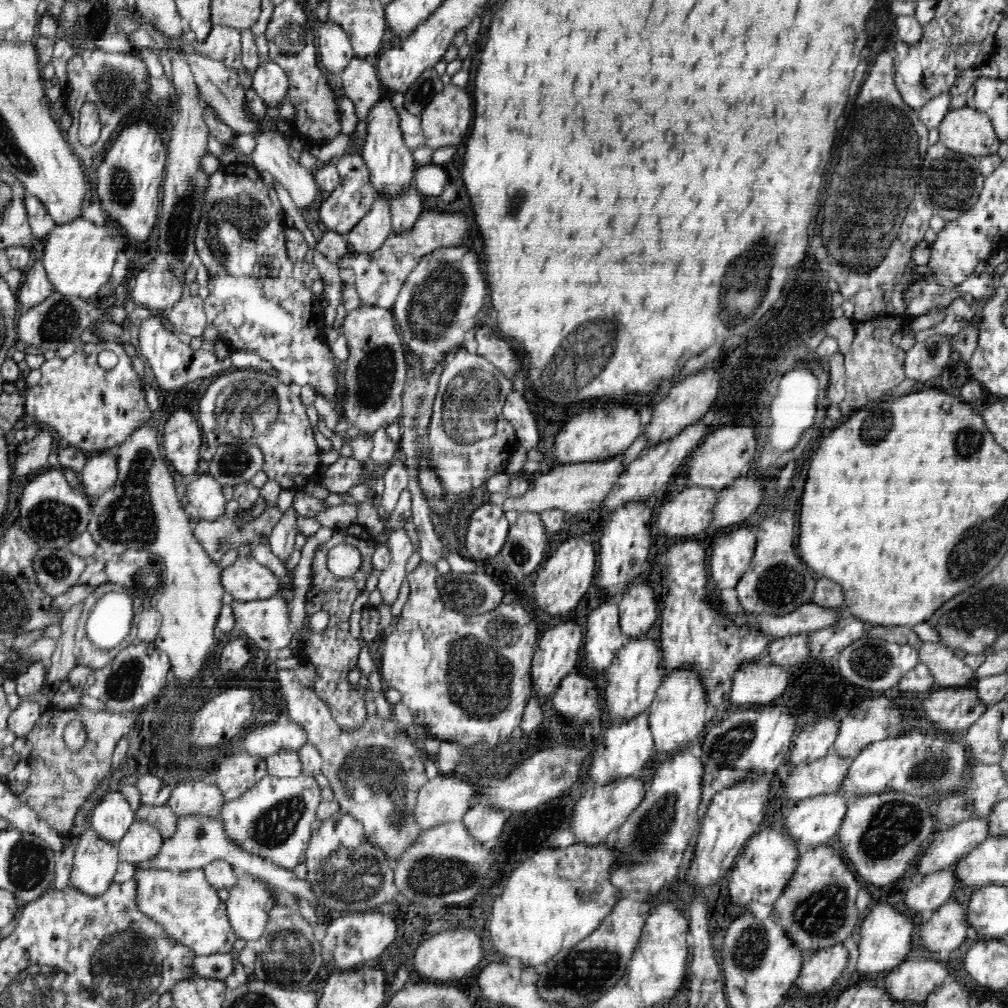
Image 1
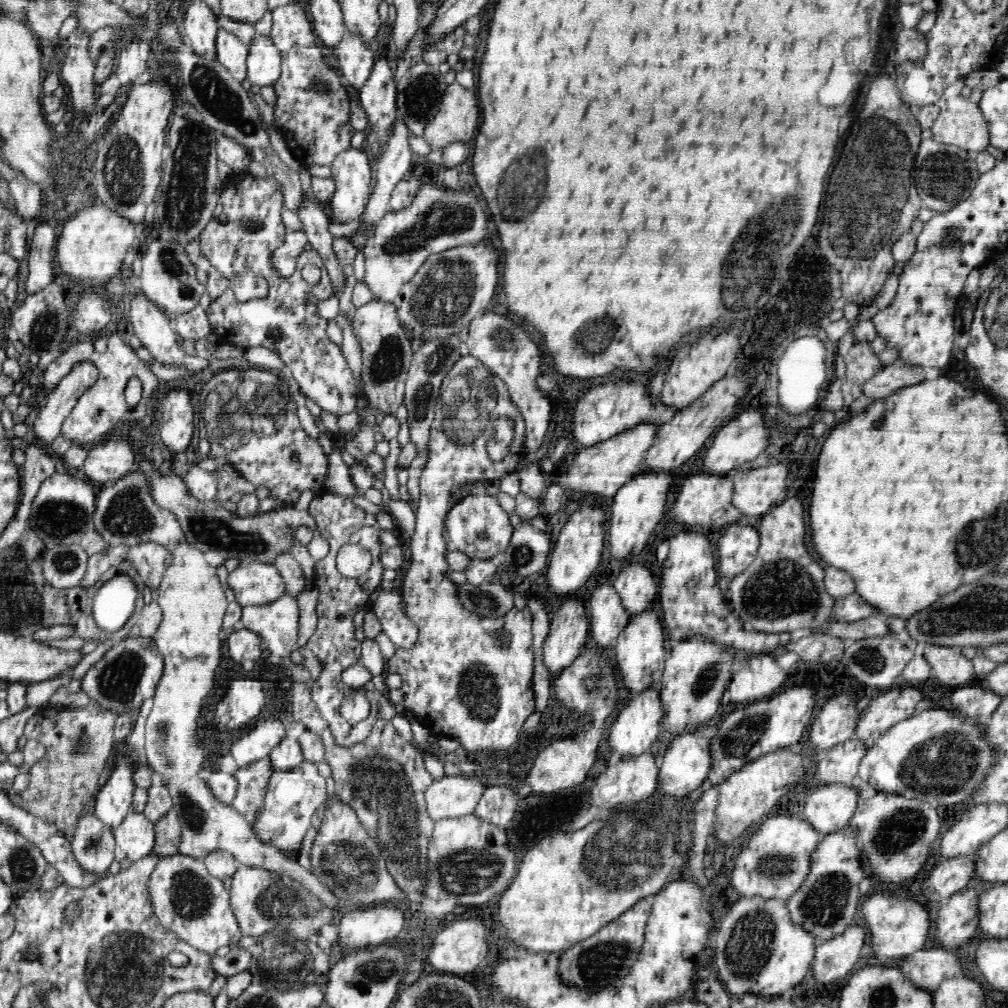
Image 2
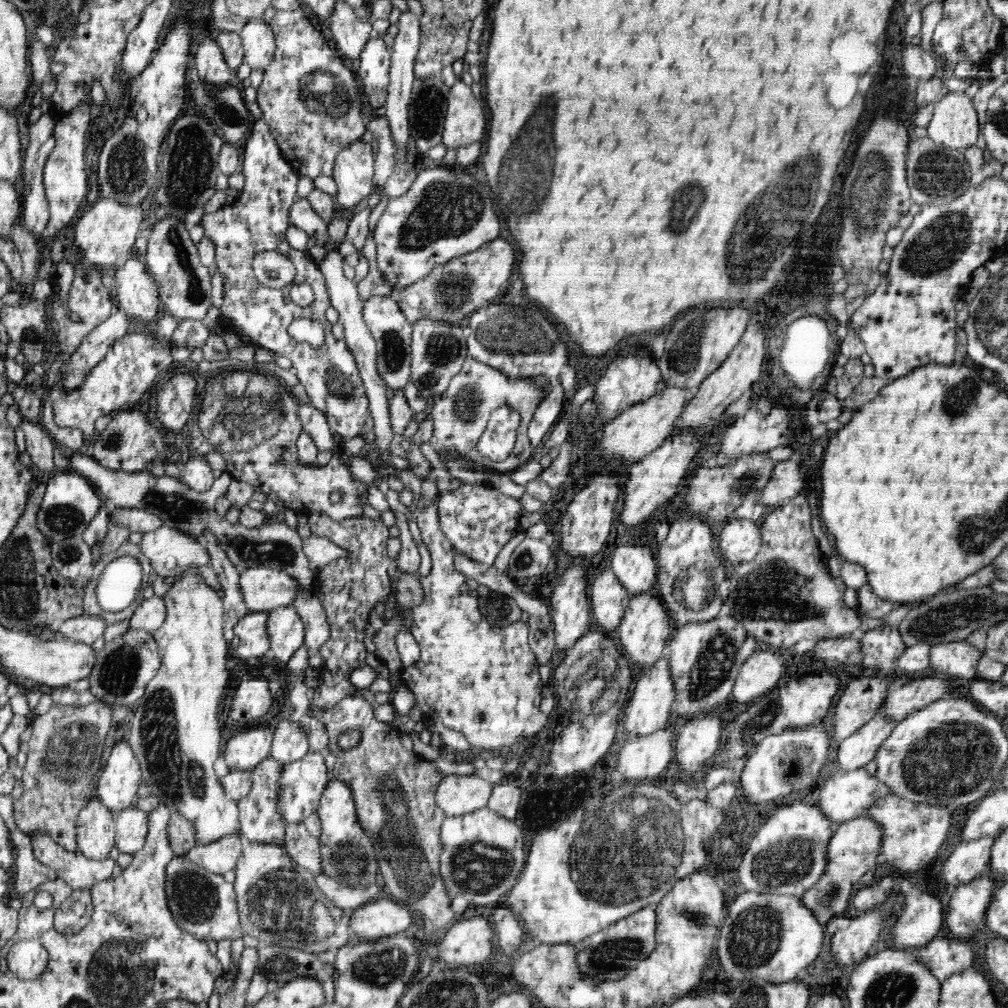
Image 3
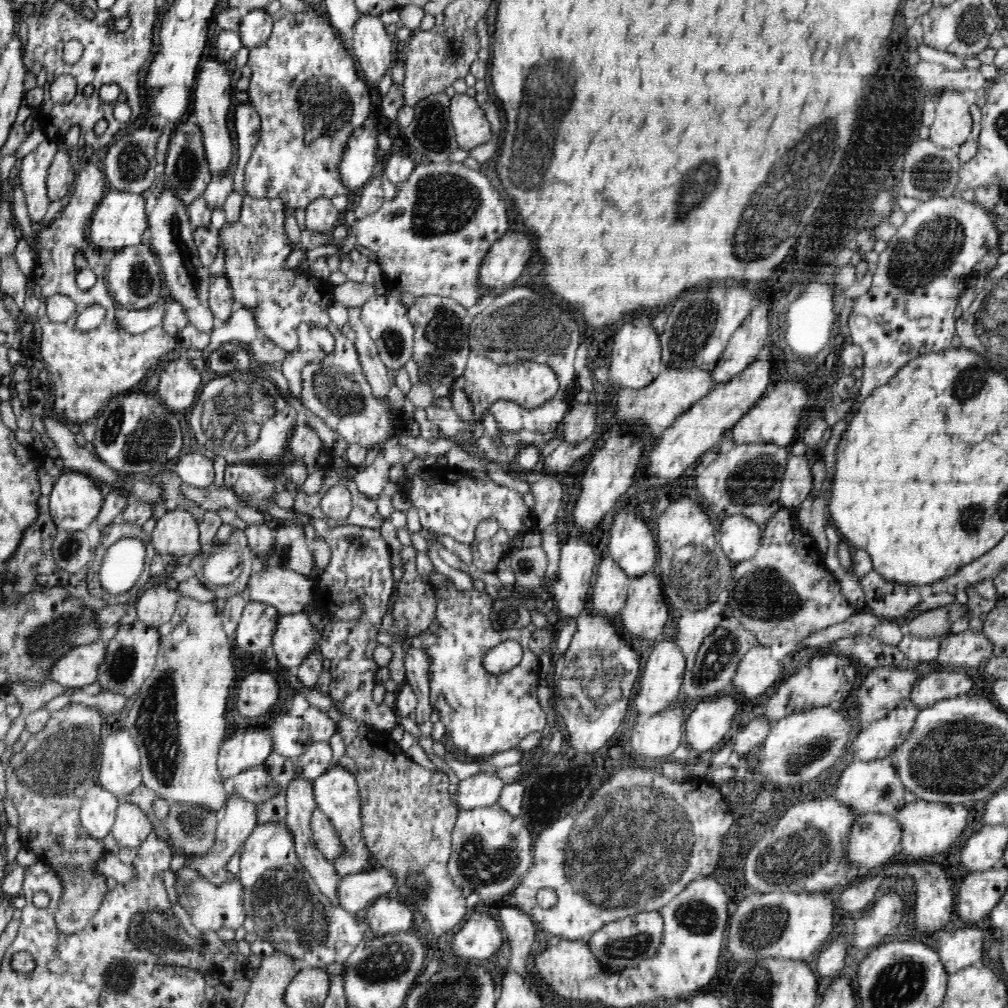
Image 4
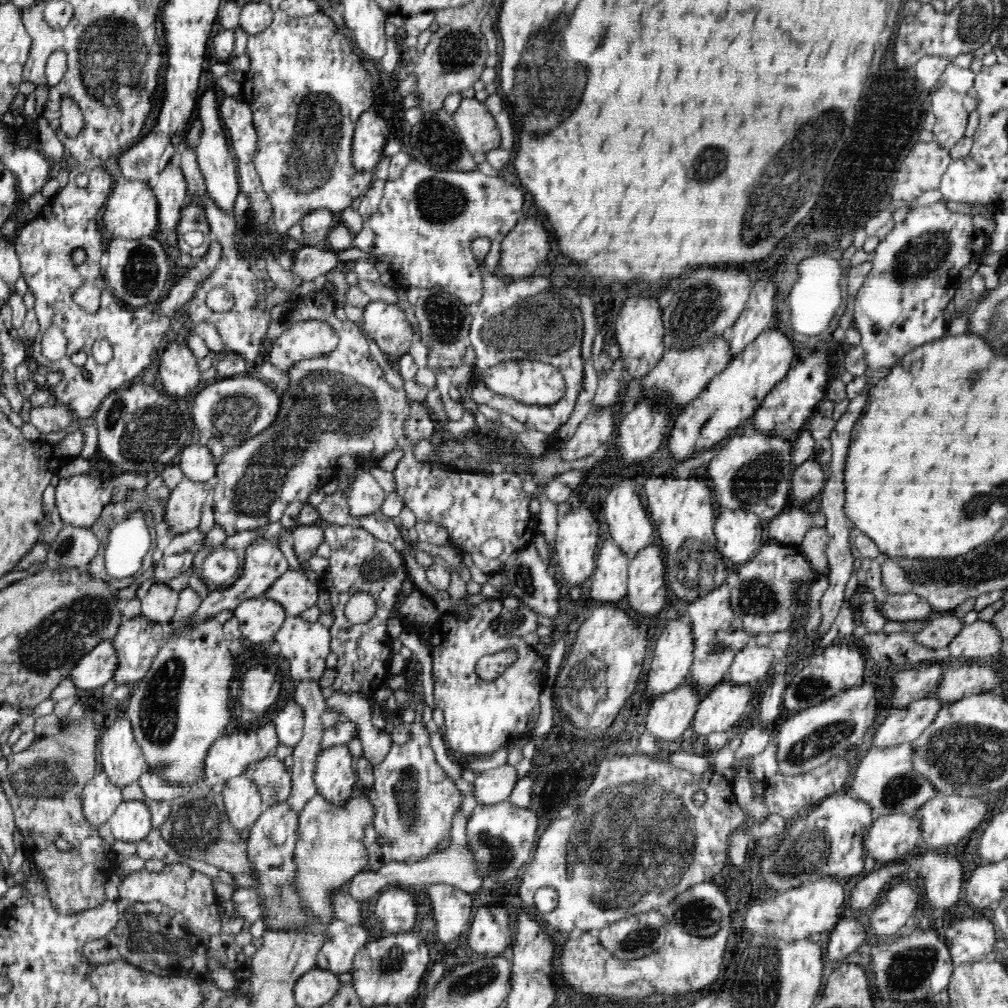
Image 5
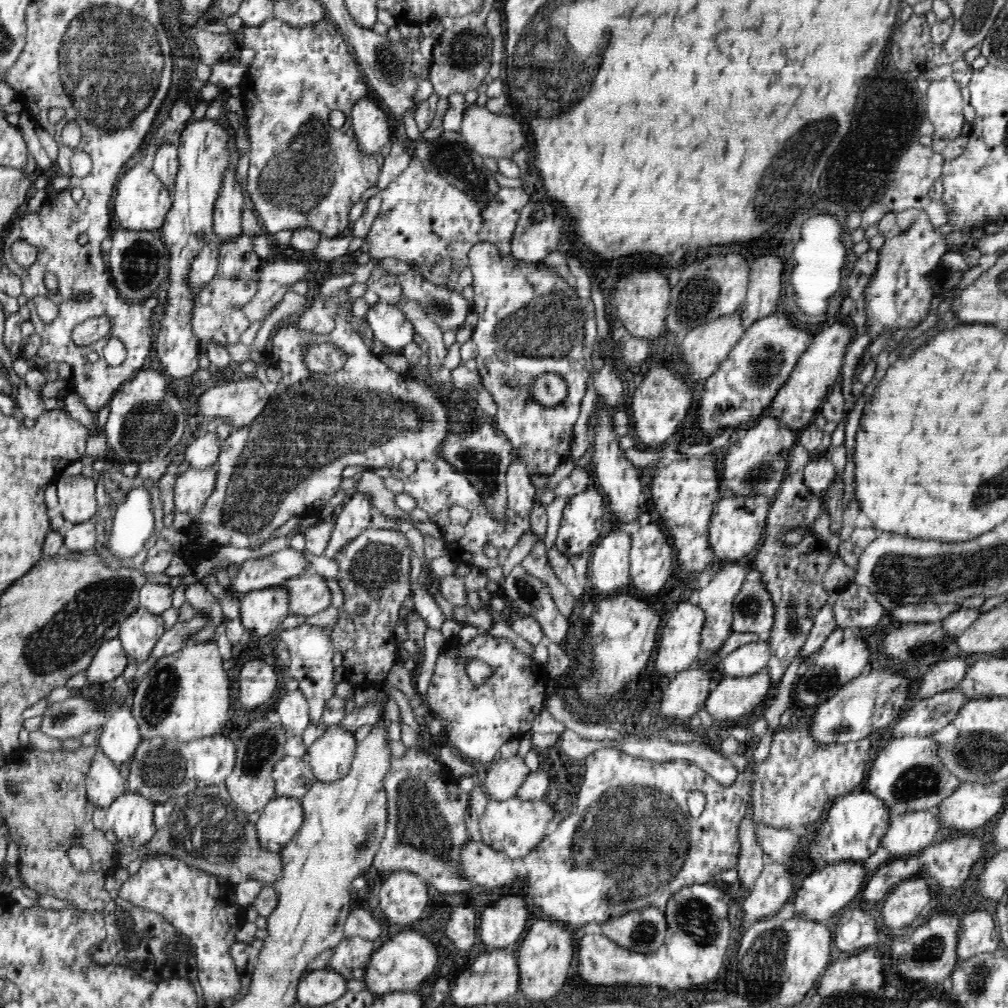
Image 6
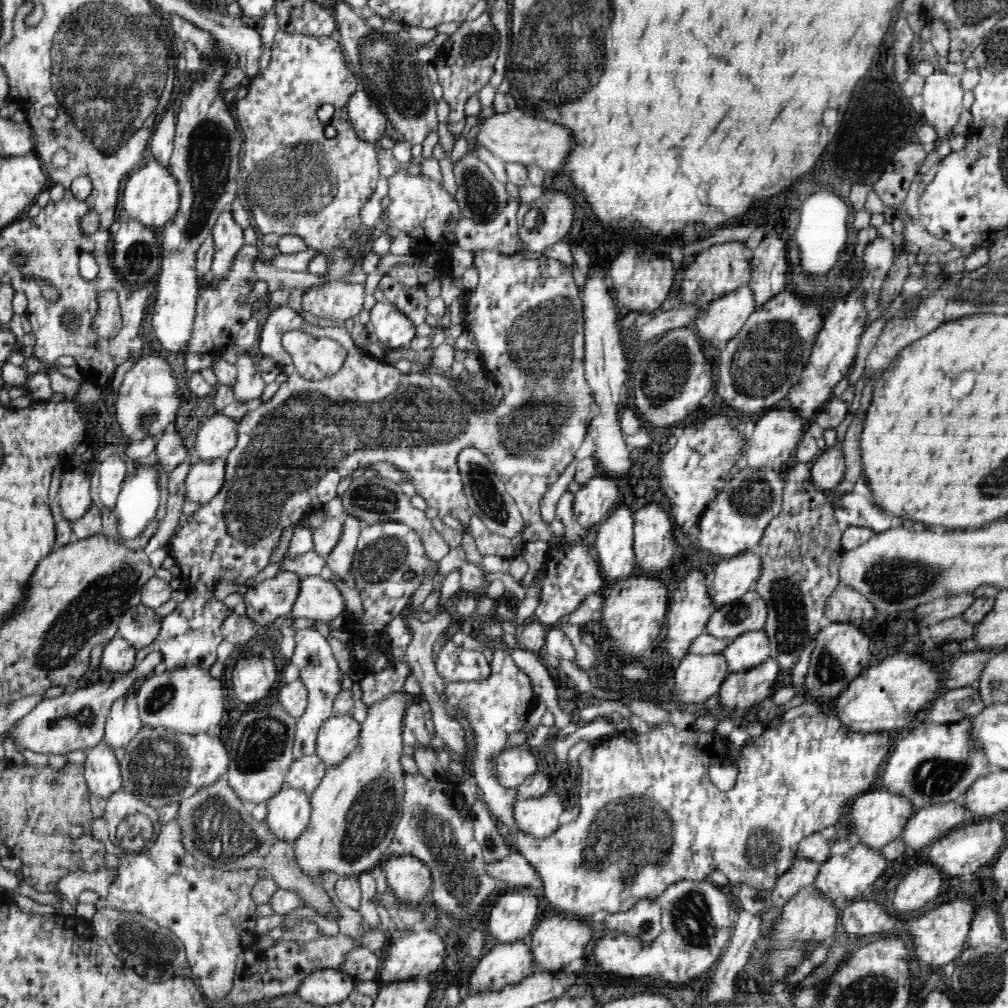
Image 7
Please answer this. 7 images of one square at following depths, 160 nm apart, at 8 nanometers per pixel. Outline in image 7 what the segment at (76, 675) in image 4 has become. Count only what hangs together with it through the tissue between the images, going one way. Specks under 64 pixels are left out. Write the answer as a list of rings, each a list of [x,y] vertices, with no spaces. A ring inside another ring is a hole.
[[[117,632],[104,647],[101,667],[116,675],[128,673],[135,664],[137,650]]]

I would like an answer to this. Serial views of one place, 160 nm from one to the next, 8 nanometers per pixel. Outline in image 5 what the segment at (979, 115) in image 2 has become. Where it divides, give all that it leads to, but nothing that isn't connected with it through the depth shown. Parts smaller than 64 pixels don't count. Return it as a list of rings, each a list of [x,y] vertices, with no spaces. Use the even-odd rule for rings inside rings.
[[[938,84],[932,90],[932,109],[935,116],[933,140],[948,149],[964,137],[969,114],[963,108],[963,96],[948,85]]]

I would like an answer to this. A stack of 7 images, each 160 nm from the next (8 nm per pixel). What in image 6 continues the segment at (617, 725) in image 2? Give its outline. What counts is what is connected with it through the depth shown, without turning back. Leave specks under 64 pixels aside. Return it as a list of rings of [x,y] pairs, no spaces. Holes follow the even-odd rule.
[[[695,599],[678,603],[666,620],[662,630],[658,651],[656,654],[656,670],[666,676],[674,676],[688,670],[699,660],[700,634],[704,626],[704,611],[698,607]]]

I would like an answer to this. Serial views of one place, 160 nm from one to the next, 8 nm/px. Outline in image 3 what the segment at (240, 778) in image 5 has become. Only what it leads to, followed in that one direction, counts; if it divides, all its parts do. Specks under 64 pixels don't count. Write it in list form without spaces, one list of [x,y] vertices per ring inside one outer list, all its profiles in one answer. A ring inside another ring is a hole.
[[[240,833],[219,838],[218,841],[207,845],[197,844],[190,849],[184,858],[207,868],[211,873],[223,875],[228,870],[234,870],[238,857],[242,854],[246,845],[245,838]]]

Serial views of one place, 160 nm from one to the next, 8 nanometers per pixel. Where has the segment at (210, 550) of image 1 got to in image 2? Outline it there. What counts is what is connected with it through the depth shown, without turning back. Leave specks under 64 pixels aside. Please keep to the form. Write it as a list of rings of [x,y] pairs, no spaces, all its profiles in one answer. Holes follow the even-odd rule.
[[[158,475],[151,478],[151,497],[159,506],[171,510],[184,531],[188,543],[196,549],[207,552],[217,552],[224,561],[238,559],[244,564],[249,562],[267,563],[274,565],[277,555],[291,553],[293,547],[290,530],[292,527],[308,527],[316,532],[316,520],[308,513],[308,506],[316,496],[313,490],[304,490],[296,504],[287,508],[267,512],[263,516],[240,517],[236,513],[224,509],[216,499],[202,501],[192,495],[180,476]]]

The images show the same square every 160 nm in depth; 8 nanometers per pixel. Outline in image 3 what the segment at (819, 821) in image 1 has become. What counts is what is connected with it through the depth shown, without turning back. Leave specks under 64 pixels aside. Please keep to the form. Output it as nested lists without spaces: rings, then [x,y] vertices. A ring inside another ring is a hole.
[[[864,767],[837,772],[830,780],[826,780],[821,788],[818,805],[820,805],[820,810],[824,813],[824,816],[834,826],[863,816],[863,813],[878,798],[884,798],[884,796],[893,794],[888,785],[884,785],[884,782],[876,780],[876,777],[872,777],[872,774],[868,773],[868,769]]]

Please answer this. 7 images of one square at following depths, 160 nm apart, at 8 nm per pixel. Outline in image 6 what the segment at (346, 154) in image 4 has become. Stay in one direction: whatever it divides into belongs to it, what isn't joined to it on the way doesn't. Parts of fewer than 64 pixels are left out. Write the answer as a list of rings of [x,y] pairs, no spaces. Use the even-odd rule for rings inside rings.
[[[366,98],[358,101],[352,108],[352,119],[360,152],[366,155],[379,155],[381,148],[390,140],[386,112],[382,112],[374,102]]]

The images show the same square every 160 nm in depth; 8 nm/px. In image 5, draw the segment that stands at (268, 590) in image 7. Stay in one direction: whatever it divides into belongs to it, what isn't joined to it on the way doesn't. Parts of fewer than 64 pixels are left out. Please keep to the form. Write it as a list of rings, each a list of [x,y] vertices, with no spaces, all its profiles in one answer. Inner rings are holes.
[[[264,595],[244,600],[233,611],[240,632],[254,644],[274,640],[275,634],[288,616],[284,607]]]

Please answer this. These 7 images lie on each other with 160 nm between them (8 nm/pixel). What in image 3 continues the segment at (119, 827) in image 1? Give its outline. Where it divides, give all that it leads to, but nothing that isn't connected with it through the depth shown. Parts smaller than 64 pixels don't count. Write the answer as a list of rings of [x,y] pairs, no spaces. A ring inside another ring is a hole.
[[[118,742],[98,780],[97,797],[116,814],[134,804],[141,779],[141,766],[132,747],[128,742]]]

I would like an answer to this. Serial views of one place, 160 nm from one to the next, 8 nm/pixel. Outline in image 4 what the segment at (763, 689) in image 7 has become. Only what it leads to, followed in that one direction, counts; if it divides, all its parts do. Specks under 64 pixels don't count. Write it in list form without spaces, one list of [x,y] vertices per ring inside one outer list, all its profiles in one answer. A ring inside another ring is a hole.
[[[732,692],[696,705],[686,720],[686,738],[694,752],[706,752],[721,744],[722,738],[732,732],[736,708]]]

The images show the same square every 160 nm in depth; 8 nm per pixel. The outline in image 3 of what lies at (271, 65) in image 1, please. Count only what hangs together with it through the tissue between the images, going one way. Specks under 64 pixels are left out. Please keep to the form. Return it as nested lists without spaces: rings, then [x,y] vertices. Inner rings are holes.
[[[263,17],[248,20],[239,36],[245,53],[244,63],[254,70],[263,71],[272,64],[276,52],[276,38]]]

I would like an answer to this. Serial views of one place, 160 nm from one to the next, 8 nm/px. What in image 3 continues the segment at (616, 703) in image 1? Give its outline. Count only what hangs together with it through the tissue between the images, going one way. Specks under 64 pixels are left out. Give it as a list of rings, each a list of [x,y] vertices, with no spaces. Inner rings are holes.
[[[648,592],[631,599],[624,618],[616,630],[622,644],[622,652],[626,652],[628,658],[634,660],[636,664],[652,668],[666,653],[666,642],[671,638],[673,629],[672,618],[661,600],[654,592]]]

